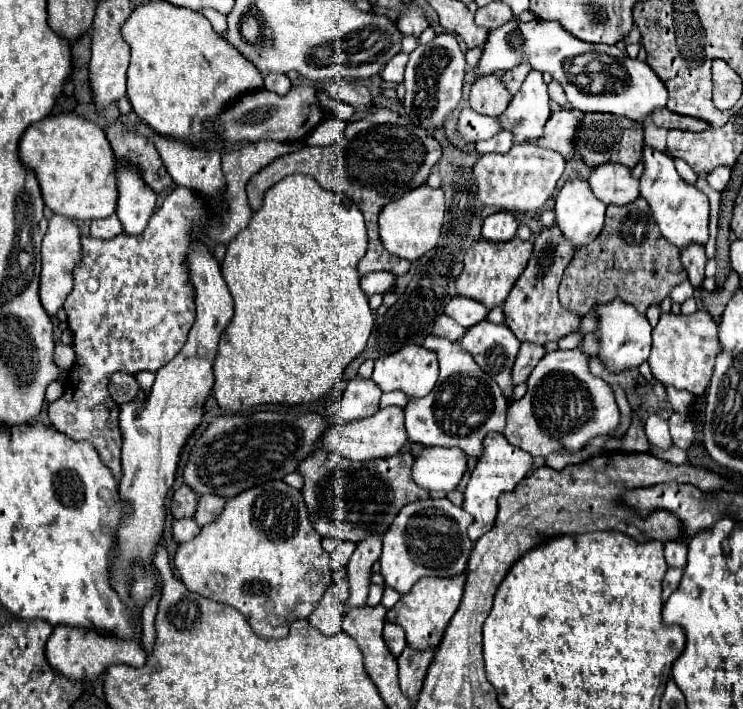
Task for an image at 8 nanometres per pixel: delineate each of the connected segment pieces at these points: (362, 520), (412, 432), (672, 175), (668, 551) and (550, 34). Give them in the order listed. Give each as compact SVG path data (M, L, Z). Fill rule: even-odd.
M316 449L298 465L298 473L304 479L302 495L314 529L322 537L352 543L360 543L360 539L372 533L386 533L402 505L430 497L430 491L422 491L412 481L410 467L410 453L398 453L390 459L348 461L336 453Z
M428 335L422 345L436 353L440 375L436 387L426 397L410 399L404 409L406 433L410 441L426 447L460 447L470 457L480 459L482 439L490 431L504 431L506 427L508 405L500 387L474 363L468 351L458 347L458 343L438 335Z
M644 147L644 175L640 177L640 193L652 207L652 215L660 233L678 249L690 243L706 245L708 241L708 199L694 185L688 185L676 171L674 159L668 153Z
M670 541L664 543L664 557L668 567L686 567L686 553L688 553L688 543L686 541Z
M512 19L506 27L490 31L474 73L482 77L508 71L520 63L530 63L538 71L548 71L562 83L570 105L582 113L612 113L642 123L654 109L666 107L668 101L664 83L644 61L626 57L614 45L594 45L574 39L574 35L564 31L556 21L534 19L530 23L520 23Z

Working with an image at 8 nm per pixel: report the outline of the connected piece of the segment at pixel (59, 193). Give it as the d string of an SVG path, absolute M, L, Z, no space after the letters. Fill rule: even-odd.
M76 113L50 115L26 129L20 139L20 159L36 173L44 203L54 213L86 221L110 217L116 211L116 157L96 123Z

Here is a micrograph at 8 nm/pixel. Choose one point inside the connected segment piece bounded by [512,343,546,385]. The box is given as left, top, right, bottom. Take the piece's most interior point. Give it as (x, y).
(527, 359)

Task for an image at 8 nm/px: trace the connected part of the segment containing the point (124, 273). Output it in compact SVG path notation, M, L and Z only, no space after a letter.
M258 141L222 155L228 203L222 215L218 215L202 195L196 195L188 187L176 187L152 215L144 233L136 237L122 233L108 241L82 237L82 265L74 271L74 289L64 303L76 361L64 381L62 397L50 403L48 417L50 423L58 431L70 435L70 439L90 441L102 461L112 469L116 481L122 477L122 433L118 425L120 407L108 395L110 375L116 371L156 371L178 355L194 323L194 293L190 283L186 283L188 271L184 265L192 223L204 223L206 215L206 223L210 223L210 227L206 227L204 237L210 249L218 243L228 245L242 229L248 227L254 215L246 201L246 183L262 167L286 155L288 145L290 151L298 151L302 147L300 141Z

